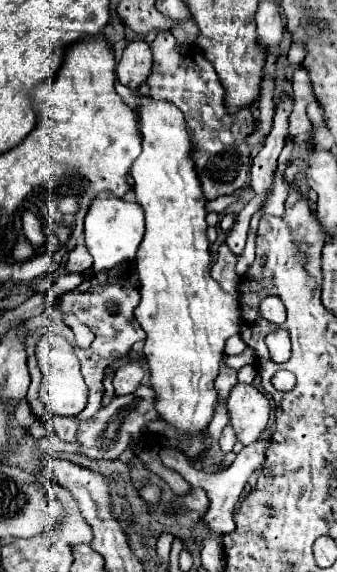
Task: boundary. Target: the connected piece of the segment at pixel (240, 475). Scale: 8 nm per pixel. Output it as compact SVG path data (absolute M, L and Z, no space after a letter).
M270 435L270 437L260 437L260 441L254 441L252 445L246 445L246 447L238 453L236 461L234 461L228 469L224 469L222 473L198 471L198 469L194 469L194 467L188 463L188 459L186 459L180 451L176 451L176 449L160 449L158 457L160 457L160 461L162 461L168 469L178 471L192 487L202 487L202 489L208 493L210 509L208 509L208 513L204 515L204 519L198 521L198 527L196 527L194 533L192 533L194 539L202 541L202 537L204 537L204 533L202 533L202 529L200 529L202 525L206 525L208 529L218 531L218 533L232 533L232 531L234 531L234 511L236 511L236 503L240 501L240 495L242 495L242 491L244 491L244 487L246 487L250 475L256 473L258 469L262 469L264 461L266 461L266 449L270 447L270 441L272 441L272 435Z

